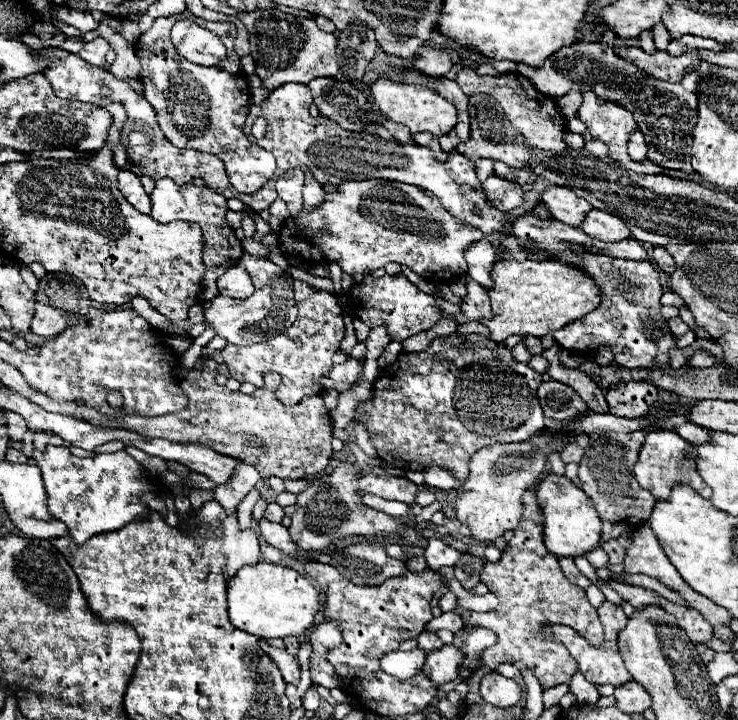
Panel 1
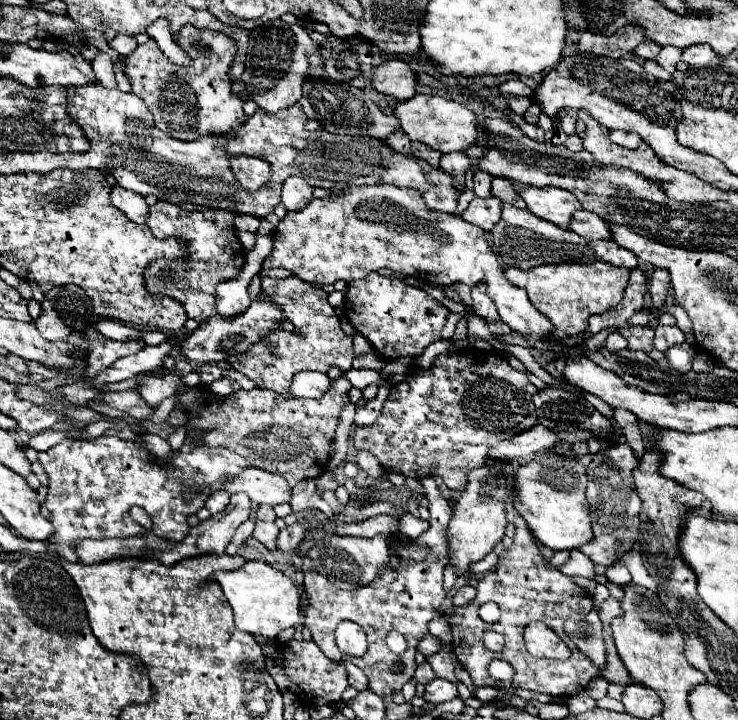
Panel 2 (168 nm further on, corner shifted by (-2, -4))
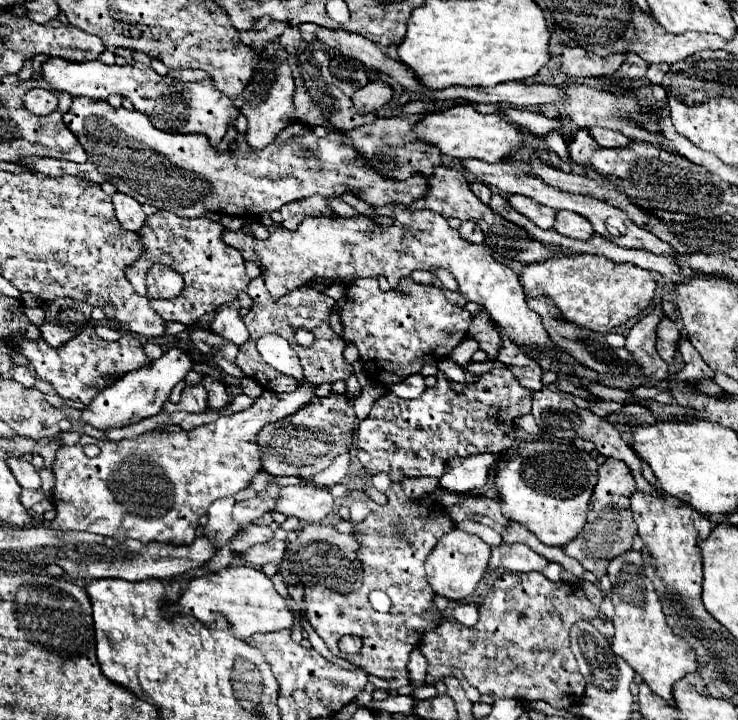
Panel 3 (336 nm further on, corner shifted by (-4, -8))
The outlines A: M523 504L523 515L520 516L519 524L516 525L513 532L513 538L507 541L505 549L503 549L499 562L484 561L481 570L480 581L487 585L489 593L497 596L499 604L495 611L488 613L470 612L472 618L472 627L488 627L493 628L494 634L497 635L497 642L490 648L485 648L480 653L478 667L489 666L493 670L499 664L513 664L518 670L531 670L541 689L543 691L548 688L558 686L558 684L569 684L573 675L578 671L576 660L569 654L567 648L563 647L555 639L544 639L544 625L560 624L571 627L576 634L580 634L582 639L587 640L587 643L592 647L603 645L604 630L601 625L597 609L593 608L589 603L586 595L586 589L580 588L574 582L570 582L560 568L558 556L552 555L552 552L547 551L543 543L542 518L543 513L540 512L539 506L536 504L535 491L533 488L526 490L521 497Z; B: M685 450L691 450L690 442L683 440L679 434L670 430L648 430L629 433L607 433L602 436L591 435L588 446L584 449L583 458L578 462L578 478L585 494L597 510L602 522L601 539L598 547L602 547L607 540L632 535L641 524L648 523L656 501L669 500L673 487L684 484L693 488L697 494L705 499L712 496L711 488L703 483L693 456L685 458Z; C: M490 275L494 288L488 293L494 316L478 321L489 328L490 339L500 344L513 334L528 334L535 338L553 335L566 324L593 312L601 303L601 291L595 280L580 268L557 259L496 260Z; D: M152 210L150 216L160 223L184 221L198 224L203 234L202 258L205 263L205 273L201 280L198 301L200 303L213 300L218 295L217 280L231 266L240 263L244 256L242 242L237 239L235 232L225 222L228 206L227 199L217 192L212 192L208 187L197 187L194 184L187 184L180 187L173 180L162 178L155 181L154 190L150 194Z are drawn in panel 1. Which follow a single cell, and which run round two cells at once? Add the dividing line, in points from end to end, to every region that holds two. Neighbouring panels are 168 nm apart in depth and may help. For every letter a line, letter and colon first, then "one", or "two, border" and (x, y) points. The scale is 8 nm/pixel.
A: one
B: two, border (647, 432), (638, 451), (633, 473), (636, 482), (646, 489), (655, 501)
C: one
D: one

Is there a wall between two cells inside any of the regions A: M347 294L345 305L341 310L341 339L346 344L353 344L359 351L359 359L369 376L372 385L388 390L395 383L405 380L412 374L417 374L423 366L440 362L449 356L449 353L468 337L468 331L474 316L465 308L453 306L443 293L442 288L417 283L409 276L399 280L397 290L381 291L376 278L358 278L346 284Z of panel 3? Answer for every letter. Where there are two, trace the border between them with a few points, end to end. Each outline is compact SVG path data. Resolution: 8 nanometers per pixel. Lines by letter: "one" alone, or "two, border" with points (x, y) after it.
A: one

